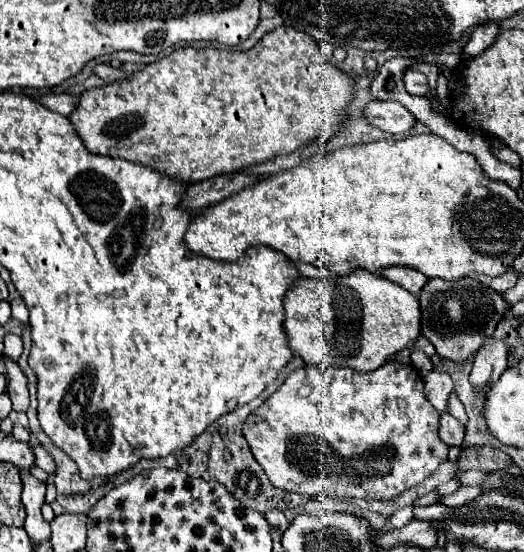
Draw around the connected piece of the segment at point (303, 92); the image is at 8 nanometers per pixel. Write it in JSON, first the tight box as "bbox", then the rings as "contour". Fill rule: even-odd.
{"bbox":[68,27,354,183],"contour":[[[278,27],[272,33],[266,33],[258,45],[254,45],[250,51],[226,51],[226,49],[214,49],[214,47],[204,47],[204,49],[176,49],[172,55],[154,61],[150,65],[146,65],[142,71],[130,75],[128,79],[122,81],[114,81],[110,85],[104,87],[94,87],[94,89],[86,89],[80,99],[76,109],[68,115],[70,123],[74,125],[76,133],[80,135],[80,139],[84,141],[84,147],[90,153],[98,153],[98,155],[108,155],[114,159],[126,159],[144,167],[150,167],[174,181],[182,181],[182,183],[198,183],[202,179],[210,179],[218,173],[228,173],[228,171],[238,171],[242,167],[248,165],[256,165],[262,163],[266,159],[272,159],[276,155],[284,155],[284,153],[292,153],[302,145],[308,145],[312,139],[324,139],[328,141],[336,131],[338,131],[338,119],[346,113],[342,113],[348,103],[354,97],[354,83],[340,73],[334,65],[330,65],[330,61],[322,55],[320,45],[316,43],[316,39],[308,33],[300,33],[294,27]]]}

